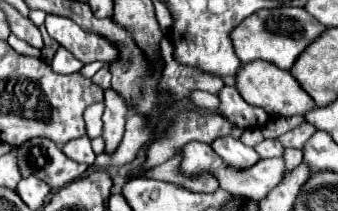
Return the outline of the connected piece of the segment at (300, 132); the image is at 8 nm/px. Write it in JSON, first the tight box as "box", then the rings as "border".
{"box":[278,123,316,149],"border":[[[300,123],[298,127],[294,127],[292,131],[284,133],[278,137],[278,141],[284,145],[284,147],[296,147],[296,149],[302,149],[304,143],[310,139],[310,135],[314,133],[316,129],[310,125],[310,123]]]}

